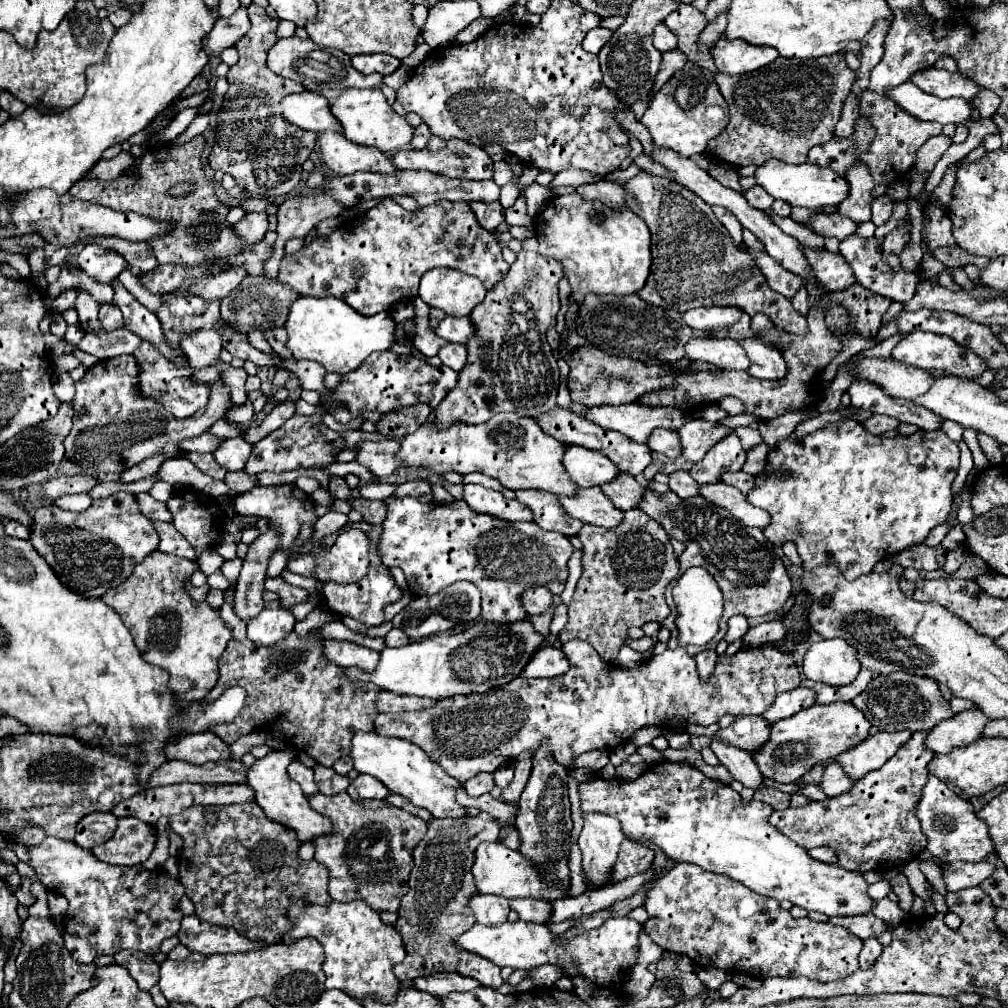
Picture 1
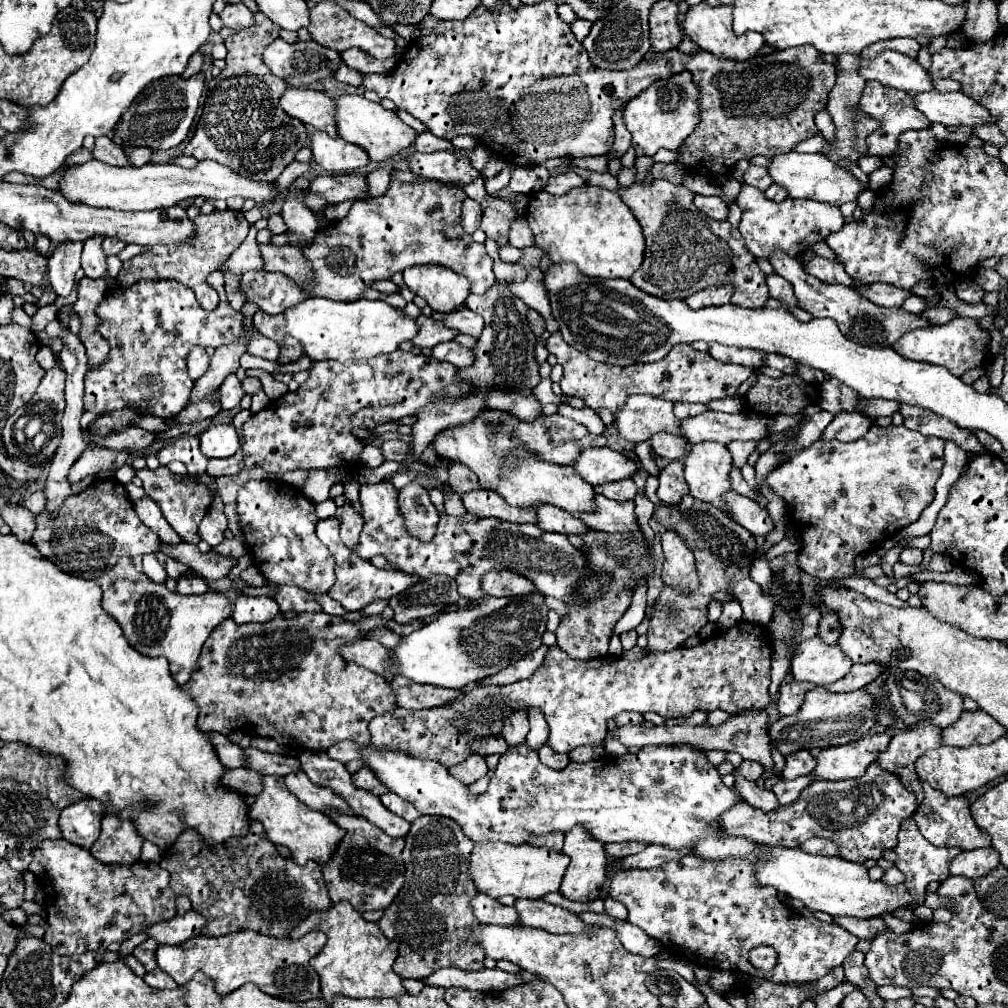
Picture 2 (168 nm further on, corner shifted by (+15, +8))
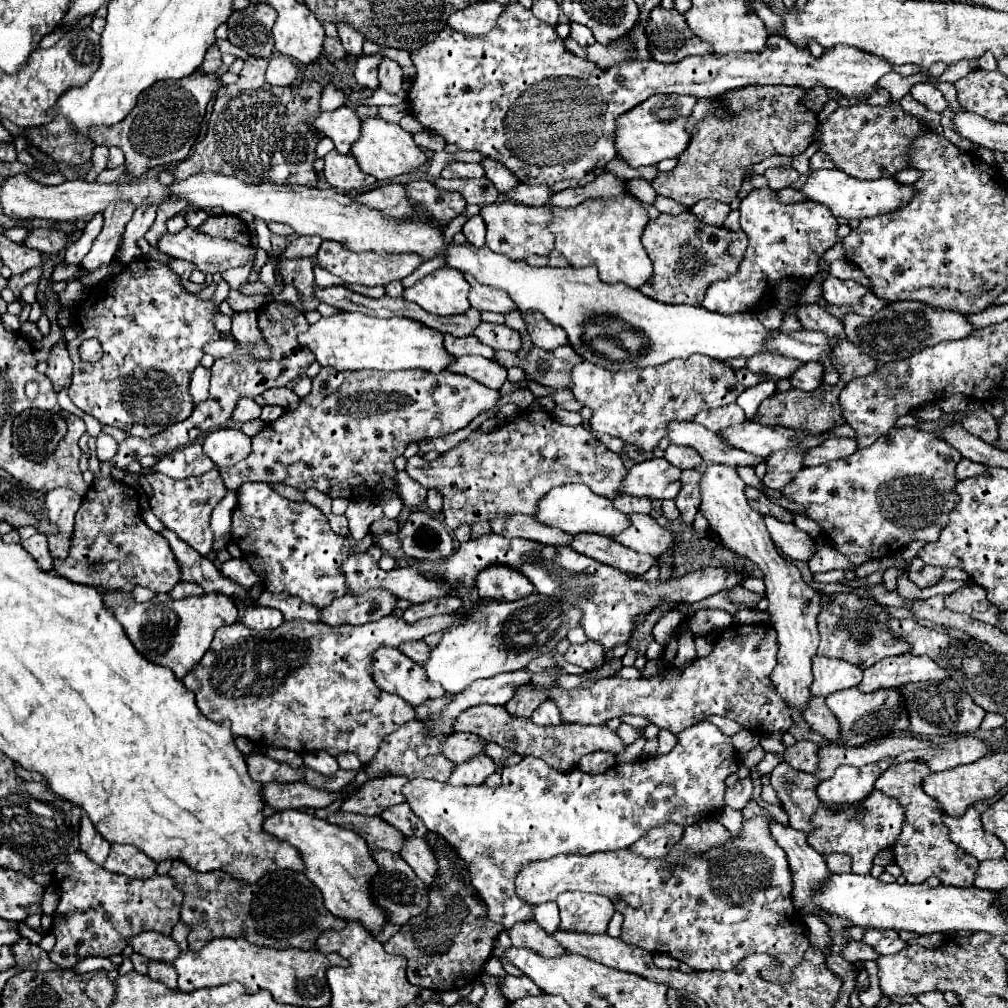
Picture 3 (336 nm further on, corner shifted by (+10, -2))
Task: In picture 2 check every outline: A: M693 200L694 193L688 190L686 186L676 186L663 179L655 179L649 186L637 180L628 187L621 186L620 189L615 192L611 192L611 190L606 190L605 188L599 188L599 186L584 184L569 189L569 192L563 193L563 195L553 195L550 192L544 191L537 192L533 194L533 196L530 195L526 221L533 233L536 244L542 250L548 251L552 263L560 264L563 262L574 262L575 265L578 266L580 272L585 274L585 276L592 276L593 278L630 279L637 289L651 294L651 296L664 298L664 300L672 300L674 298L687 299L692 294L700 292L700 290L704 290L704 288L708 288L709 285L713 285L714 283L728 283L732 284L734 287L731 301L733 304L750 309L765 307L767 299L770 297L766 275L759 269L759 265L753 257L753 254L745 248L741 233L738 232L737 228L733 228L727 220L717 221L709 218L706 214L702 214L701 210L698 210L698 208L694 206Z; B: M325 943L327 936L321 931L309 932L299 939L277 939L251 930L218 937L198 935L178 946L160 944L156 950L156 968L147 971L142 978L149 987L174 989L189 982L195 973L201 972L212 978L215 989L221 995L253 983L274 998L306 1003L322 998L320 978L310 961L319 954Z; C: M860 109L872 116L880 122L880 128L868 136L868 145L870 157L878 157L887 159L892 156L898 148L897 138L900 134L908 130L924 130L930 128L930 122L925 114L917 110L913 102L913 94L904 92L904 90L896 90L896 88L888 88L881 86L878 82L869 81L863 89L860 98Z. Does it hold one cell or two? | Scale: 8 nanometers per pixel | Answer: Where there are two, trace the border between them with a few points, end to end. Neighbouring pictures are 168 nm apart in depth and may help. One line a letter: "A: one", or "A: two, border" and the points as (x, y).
A: two, border (618, 191), (617, 193), (622, 201), (640, 226), (645, 243), (640, 266), (630, 278)
B: two, border (157, 967), (160, 967), (177, 985)
C: one

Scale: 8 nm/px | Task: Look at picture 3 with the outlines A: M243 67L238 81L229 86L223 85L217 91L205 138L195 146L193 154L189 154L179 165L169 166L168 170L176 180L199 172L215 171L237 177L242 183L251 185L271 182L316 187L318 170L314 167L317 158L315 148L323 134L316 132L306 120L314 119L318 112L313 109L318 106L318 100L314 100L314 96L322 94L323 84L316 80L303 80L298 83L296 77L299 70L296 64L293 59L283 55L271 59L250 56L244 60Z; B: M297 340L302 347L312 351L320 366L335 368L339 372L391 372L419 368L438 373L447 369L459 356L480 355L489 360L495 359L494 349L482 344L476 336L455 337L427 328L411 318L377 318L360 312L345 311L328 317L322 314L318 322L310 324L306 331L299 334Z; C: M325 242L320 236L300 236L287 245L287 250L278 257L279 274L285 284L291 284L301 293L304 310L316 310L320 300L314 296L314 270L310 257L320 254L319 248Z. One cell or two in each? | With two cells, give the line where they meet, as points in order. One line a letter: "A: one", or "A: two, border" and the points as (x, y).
A: two, border (269, 59), (265, 69), (265, 80), (268, 83), (272, 86), (287, 86), (297, 82)
B: two, border (443, 333), (442, 345), (454, 357)
C: two, border (308, 257), (285, 260), (278, 266)

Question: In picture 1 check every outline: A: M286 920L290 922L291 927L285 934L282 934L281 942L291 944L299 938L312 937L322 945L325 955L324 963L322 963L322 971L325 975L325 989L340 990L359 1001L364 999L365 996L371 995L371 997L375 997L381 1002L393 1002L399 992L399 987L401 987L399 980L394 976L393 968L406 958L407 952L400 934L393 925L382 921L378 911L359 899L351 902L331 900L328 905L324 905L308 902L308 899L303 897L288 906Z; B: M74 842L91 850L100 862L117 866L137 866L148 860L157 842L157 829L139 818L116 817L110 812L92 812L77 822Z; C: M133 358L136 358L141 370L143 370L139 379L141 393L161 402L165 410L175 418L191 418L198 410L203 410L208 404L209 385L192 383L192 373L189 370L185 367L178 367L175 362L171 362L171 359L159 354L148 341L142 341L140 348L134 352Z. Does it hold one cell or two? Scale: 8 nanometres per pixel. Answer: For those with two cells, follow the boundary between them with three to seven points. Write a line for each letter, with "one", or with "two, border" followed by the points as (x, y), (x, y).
A: one
B: two, border (118, 817), (113, 833), (105, 841), (94, 845), (90, 849)
C: one

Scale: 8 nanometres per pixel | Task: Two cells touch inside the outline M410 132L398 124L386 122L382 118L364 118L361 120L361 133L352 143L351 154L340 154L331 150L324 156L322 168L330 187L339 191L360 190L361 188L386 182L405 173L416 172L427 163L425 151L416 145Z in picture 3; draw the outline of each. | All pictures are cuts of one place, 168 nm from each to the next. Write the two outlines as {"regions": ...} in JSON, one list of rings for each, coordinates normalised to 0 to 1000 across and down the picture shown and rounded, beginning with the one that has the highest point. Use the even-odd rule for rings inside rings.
{"regions":[[[[361,117],[358,119],[358,132],[349,142],[348,154],[353,157],[355,166],[361,172],[371,175],[375,181],[383,181],[402,172],[413,171],[424,162],[422,150],[413,144],[407,131],[395,123],[383,121],[379,117]]],[[[331,148],[320,159],[320,173],[330,188],[344,190],[375,183],[371,175],[361,172],[355,166],[353,157],[348,153],[337,153]]]]}

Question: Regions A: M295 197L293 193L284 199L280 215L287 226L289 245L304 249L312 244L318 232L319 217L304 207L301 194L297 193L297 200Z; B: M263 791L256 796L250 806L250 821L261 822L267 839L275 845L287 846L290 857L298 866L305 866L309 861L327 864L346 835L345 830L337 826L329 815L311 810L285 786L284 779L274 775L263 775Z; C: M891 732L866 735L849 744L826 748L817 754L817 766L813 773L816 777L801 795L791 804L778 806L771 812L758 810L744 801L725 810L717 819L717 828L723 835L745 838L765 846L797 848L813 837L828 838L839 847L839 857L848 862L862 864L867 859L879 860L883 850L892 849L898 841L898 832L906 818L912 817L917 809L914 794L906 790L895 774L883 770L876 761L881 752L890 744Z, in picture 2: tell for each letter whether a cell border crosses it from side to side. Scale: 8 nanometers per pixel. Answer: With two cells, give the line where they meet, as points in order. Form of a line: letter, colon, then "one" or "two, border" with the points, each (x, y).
A: one
B: one
C: two, border (875, 761), (859, 777), (838, 780), (816, 779)

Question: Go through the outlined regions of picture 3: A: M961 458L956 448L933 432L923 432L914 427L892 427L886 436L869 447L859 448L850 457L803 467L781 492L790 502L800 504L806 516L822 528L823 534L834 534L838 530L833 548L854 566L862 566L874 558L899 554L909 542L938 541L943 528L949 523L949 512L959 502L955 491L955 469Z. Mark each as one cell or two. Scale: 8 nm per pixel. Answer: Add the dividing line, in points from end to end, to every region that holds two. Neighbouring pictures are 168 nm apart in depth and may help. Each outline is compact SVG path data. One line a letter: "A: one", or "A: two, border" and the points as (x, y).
A: one

